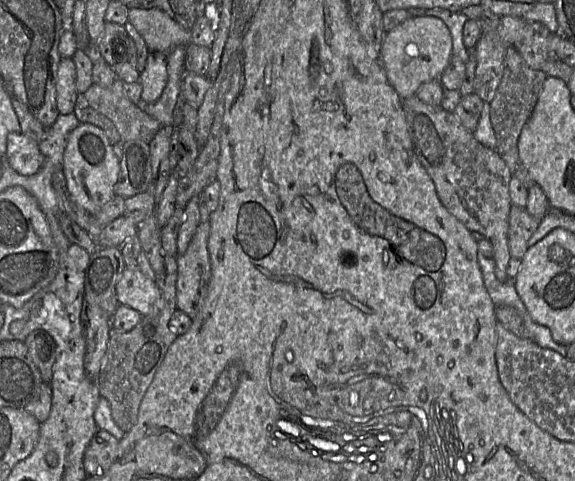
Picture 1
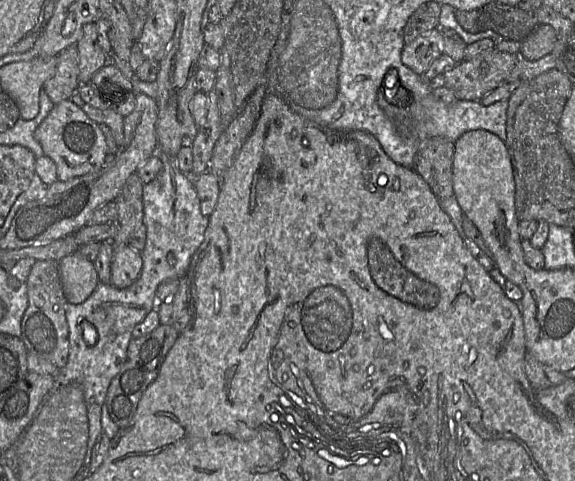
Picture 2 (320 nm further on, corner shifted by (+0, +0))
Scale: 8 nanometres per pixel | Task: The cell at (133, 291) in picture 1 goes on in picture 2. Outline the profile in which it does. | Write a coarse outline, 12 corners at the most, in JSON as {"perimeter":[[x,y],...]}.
{"perimeter":[[114,247],[111,285],[124,289],[142,270],[141,252]]}

